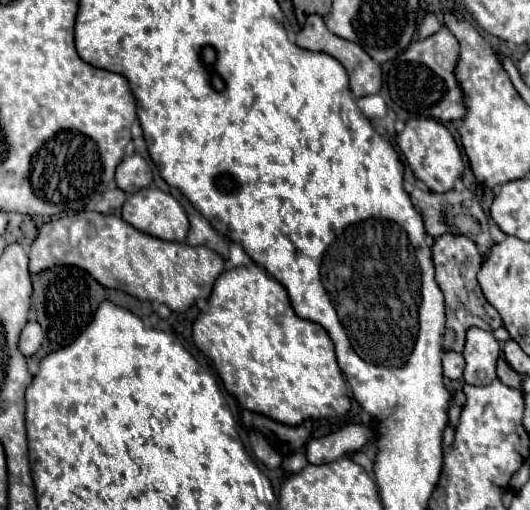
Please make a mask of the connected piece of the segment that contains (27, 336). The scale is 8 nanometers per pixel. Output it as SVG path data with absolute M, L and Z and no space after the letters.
M29 322L23 332L21 332L21 340L19 340L19 350L25 354L25 356L33 356L39 346L43 344L43 330L39 326L39 322Z

